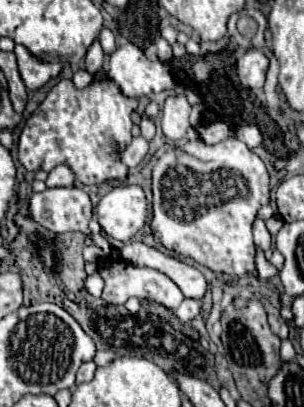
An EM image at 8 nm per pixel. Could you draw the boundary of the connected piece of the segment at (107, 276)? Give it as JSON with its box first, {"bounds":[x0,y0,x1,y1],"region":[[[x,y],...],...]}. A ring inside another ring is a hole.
{"bounds":[102,260,184,310],"region":[[[118,260],[118,262],[106,262],[102,266],[102,278],[106,282],[104,286],[104,292],[102,292],[102,298],[114,306],[122,306],[130,296],[136,296],[140,300],[154,300],[170,310],[176,310],[180,306],[180,302],[184,300],[184,294],[180,292],[180,288],[168,278],[164,276],[162,272],[158,270],[152,270],[152,268],[138,268],[138,266],[132,266],[124,260]]]}

